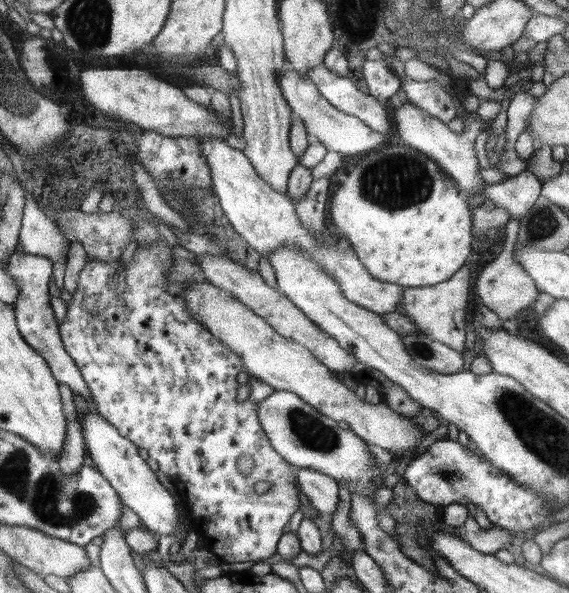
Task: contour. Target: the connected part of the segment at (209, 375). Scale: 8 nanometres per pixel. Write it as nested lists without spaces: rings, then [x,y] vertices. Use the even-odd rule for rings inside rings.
[[[155,241],[153,243],[145,243],[138,245],[133,258],[129,264],[125,264],[123,260],[117,258],[110,262],[105,262],[99,258],[88,256],[85,266],[81,270],[77,279],[77,289],[72,294],[71,300],[67,301],[67,315],[63,323],[59,325],[61,339],[66,352],[77,363],[77,367],[81,371],[83,378],[87,381],[91,395],[95,399],[97,405],[97,413],[115,426],[119,434],[130,440],[137,448],[145,448],[153,460],[157,460],[161,472],[169,475],[169,479],[173,481],[177,487],[178,494],[181,494],[188,518],[191,522],[192,530],[201,534],[201,540],[212,550],[212,552],[225,563],[233,562],[259,562],[271,558],[276,552],[277,543],[283,534],[283,528],[289,523],[291,515],[295,510],[300,508],[299,485],[297,485],[297,475],[295,475],[295,466],[289,463],[287,459],[283,459],[281,455],[271,446],[269,437],[263,431],[261,422],[259,422],[259,413],[257,413],[257,401],[243,402],[237,401],[237,374],[243,371],[243,359],[233,350],[230,350],[225,343],[218,340],[201,321],[197,321],[189,309],[187,303],[183,299],[183,295],[171,295],[169,293],[168,273],[174,266],[174,255],[171,253],[171,247],[163,241]],[[239,456],[251,456],[253,467],[251,471],[243,473],[237,467]],[[263,481],[269,482],[271,489],[266,494],[256,494],[255,483]]]

